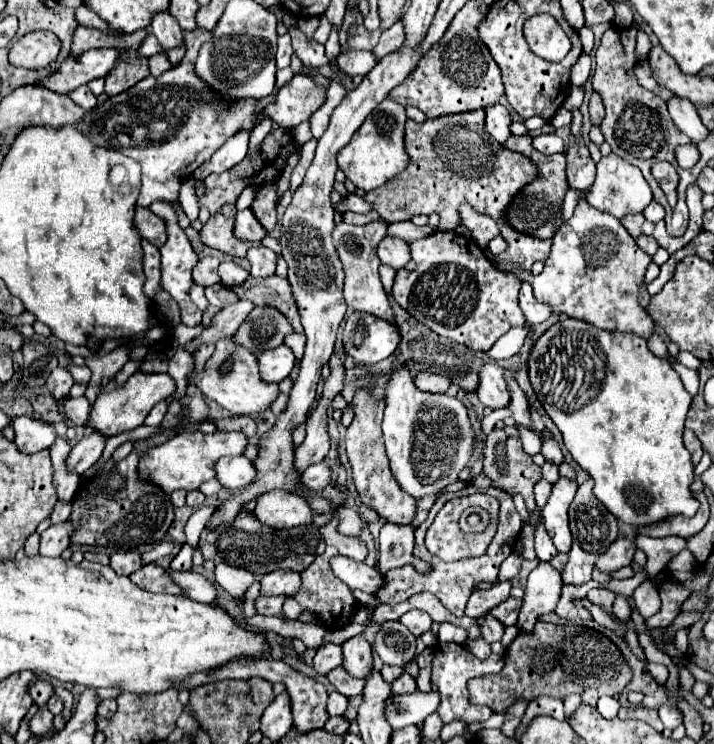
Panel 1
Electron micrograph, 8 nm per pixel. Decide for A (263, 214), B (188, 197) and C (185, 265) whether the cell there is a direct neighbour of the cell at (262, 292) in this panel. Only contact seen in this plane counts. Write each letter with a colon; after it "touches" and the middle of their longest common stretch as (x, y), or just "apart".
A: apart
B: apart
C: apart

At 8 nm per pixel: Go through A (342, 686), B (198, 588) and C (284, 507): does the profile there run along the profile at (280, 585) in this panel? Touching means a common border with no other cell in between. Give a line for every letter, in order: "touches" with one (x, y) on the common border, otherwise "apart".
A: apart
B: apart
C: apart

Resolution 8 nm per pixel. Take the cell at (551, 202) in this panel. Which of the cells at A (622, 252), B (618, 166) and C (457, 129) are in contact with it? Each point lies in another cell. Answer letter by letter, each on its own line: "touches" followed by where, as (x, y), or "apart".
A: touches (565, 170)
B: apart
C: touches (520, 191)

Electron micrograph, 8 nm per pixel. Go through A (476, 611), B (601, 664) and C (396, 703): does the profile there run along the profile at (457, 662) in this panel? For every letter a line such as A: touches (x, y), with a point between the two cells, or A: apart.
A: apart
B: touches (479, 676)
C: touches (440, 699)

